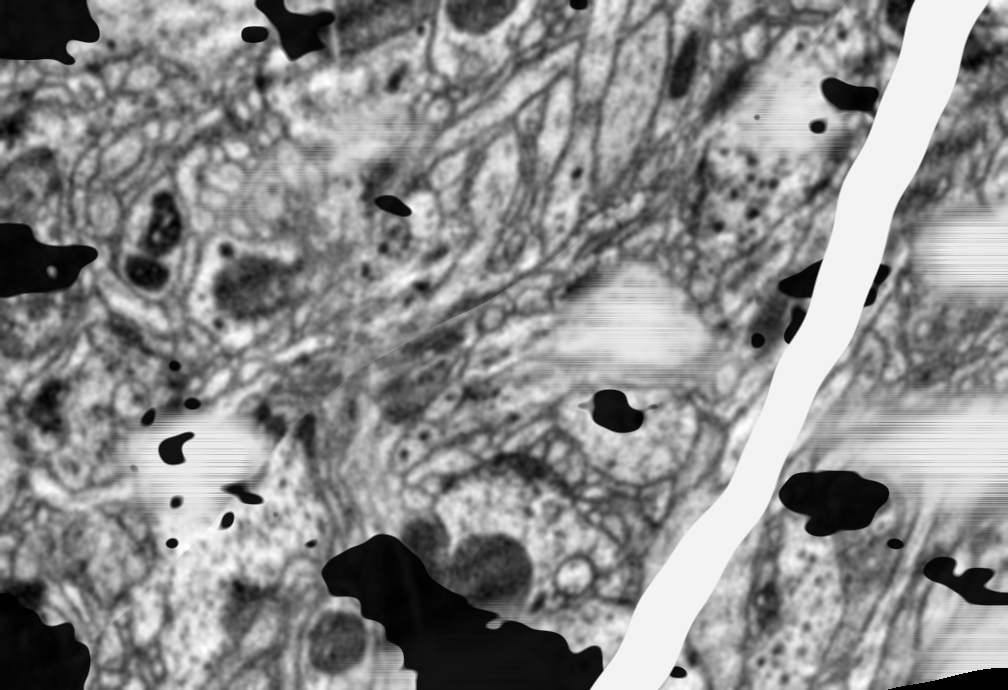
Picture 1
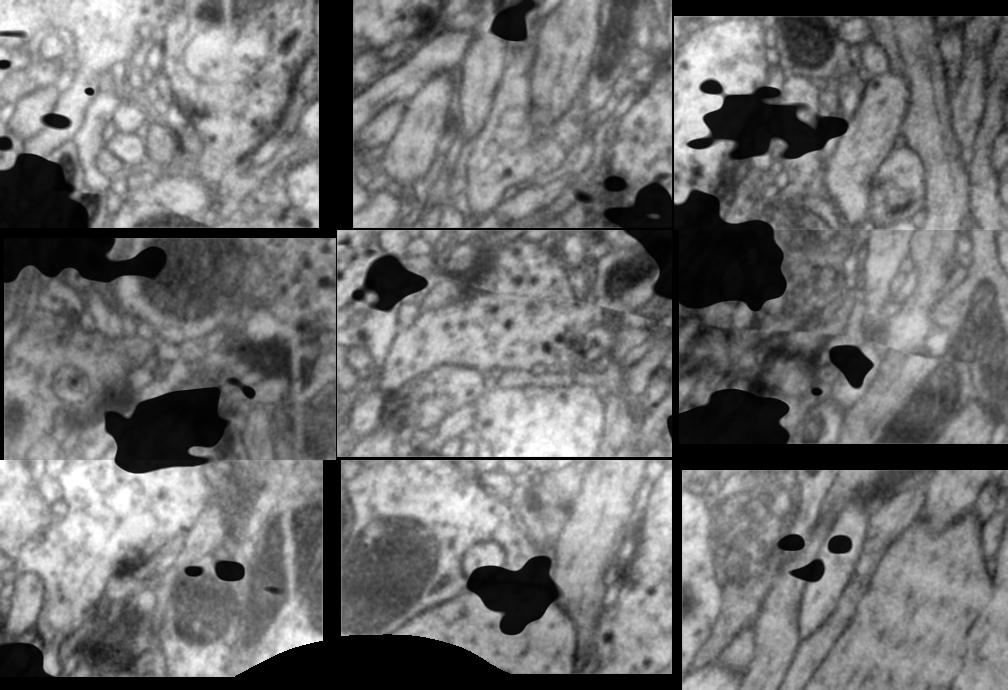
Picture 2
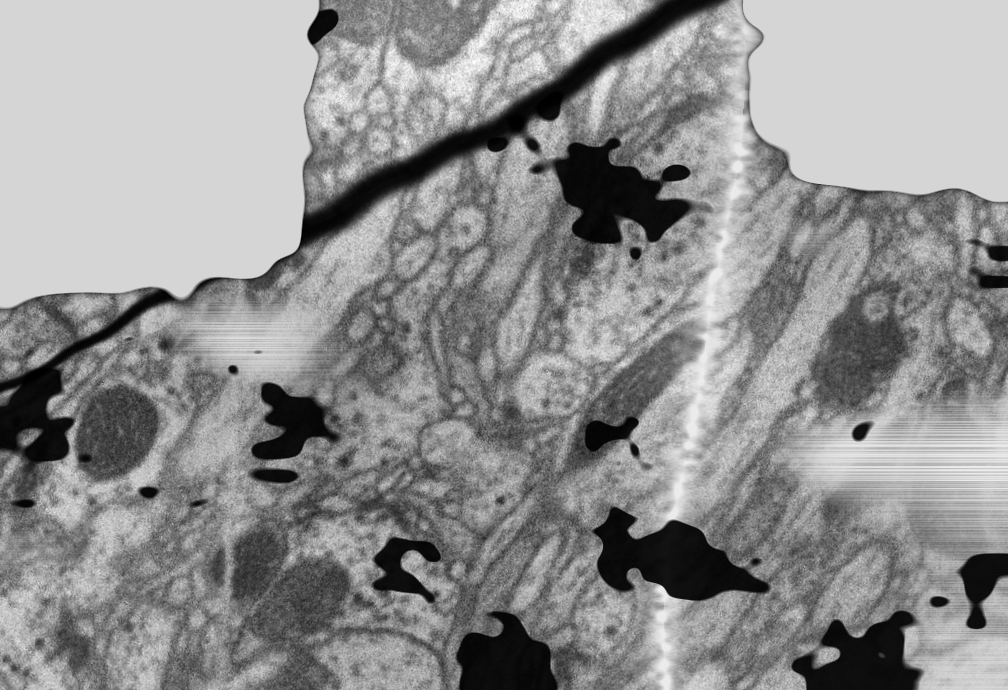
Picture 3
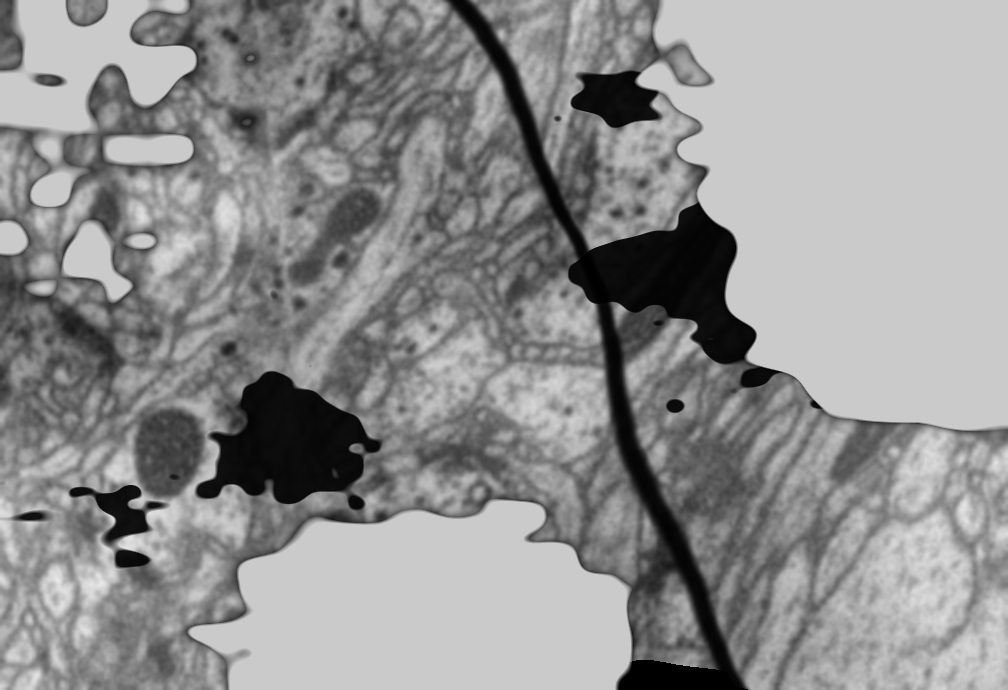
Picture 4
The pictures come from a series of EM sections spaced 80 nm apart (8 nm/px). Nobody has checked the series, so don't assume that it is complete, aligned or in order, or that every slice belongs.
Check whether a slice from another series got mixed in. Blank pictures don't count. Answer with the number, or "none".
none

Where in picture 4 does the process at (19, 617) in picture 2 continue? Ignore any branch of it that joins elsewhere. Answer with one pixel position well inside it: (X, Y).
(57, 588)

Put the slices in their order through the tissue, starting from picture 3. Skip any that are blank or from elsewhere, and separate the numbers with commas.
3, 4, 1, 2

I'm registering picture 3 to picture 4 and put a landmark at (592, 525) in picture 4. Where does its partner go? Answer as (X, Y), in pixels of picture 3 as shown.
(493, 596)

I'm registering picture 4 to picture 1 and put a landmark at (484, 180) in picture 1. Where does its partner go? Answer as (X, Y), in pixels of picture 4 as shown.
(410, 138)

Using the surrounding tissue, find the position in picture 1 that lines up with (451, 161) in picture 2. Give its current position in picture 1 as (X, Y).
(529, 189)

